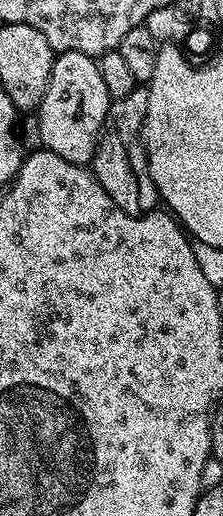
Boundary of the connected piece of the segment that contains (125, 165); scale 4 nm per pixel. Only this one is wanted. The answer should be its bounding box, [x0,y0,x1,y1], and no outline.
[92,85,159,215]

